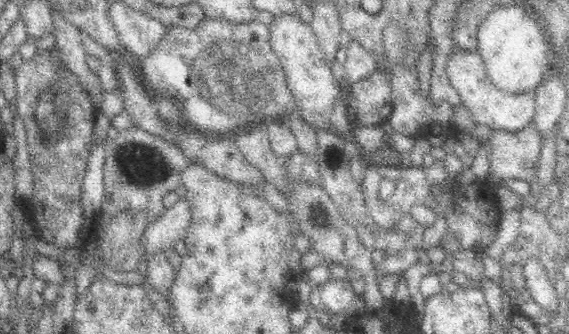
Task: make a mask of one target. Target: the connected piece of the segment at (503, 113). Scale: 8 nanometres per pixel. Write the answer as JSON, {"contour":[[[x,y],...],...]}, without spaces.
{"contour":[[[456,46],[452,48],[445,61],[447,82],[459,97],[459,106],[464,107],[472,116],[475,125],[485,125],[491,131],[520,131],[531,123],[536,111],[535,92],[524,95],[508,95],[498,91],[486,77],[482,69],[481,59],[476,51],[465,50]]]}

